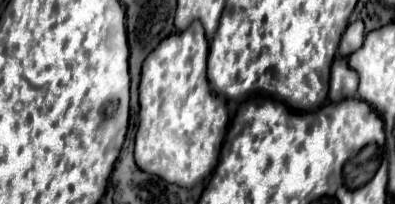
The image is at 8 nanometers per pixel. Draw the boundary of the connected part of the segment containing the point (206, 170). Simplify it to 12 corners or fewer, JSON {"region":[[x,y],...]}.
{"region":[[204,27],[142,63],[136,163],[182,187],[228,129]]}

